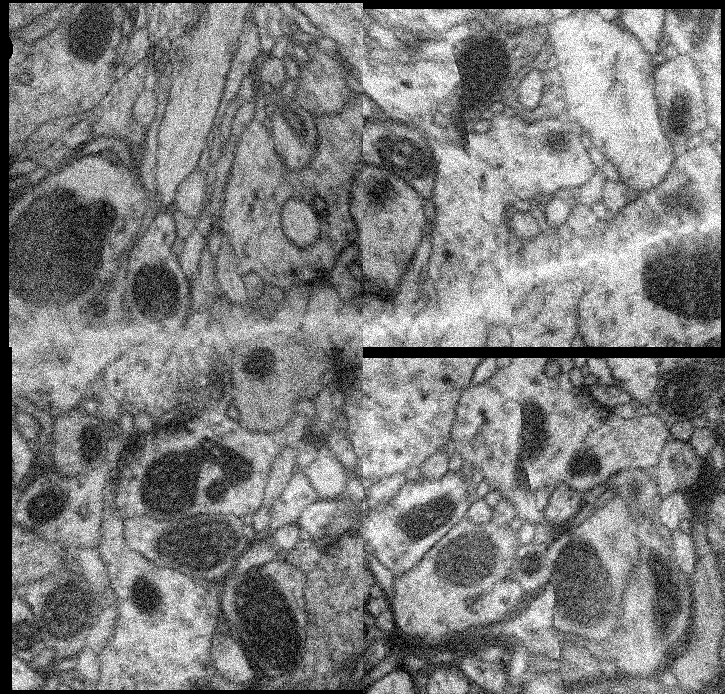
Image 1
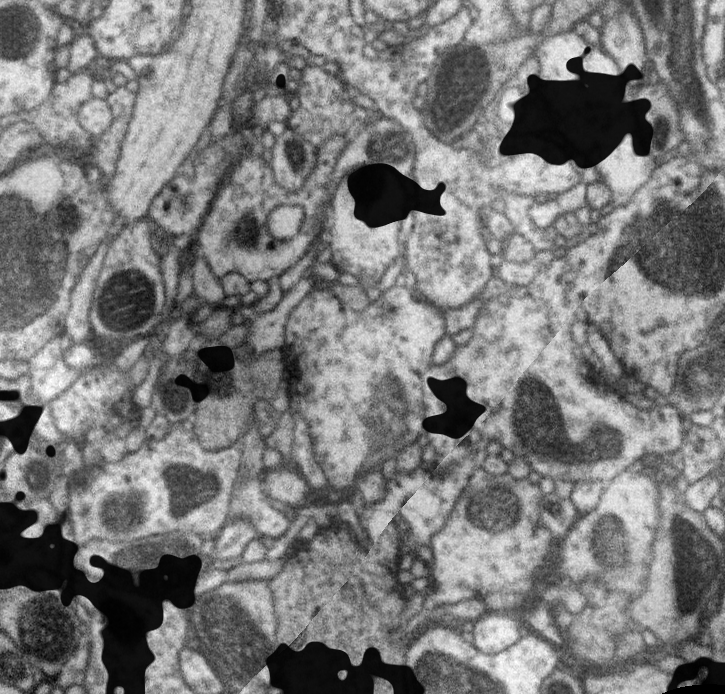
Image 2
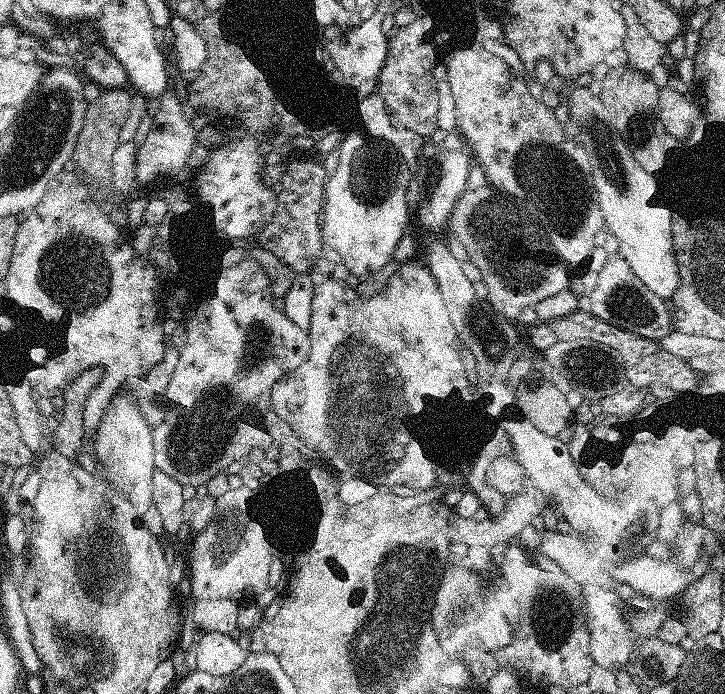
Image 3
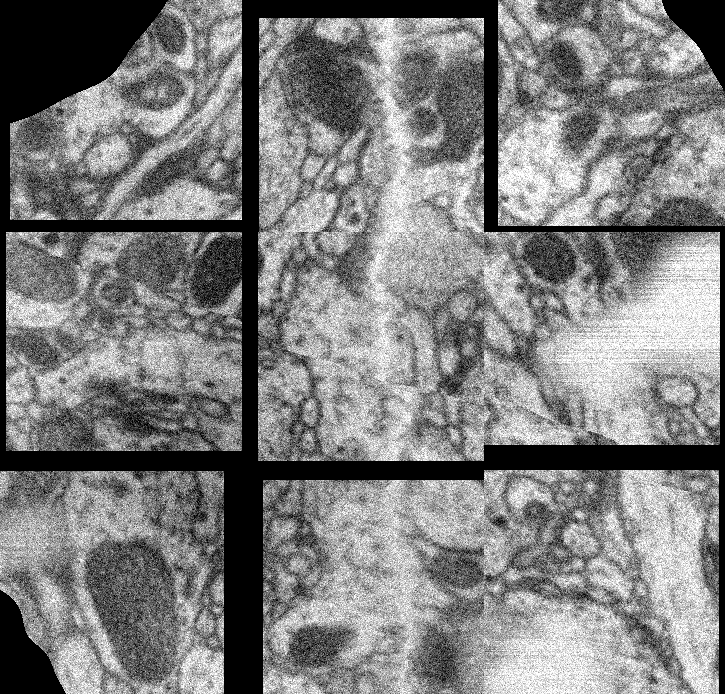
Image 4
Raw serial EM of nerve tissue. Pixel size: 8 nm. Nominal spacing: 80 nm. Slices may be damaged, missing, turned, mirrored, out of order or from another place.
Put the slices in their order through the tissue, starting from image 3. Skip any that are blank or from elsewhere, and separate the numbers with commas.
3, 2, 1, 4

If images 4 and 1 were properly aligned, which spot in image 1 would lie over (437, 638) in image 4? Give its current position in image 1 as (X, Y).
(467, 81)

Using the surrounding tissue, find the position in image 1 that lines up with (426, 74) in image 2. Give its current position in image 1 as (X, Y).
(442, 87)

